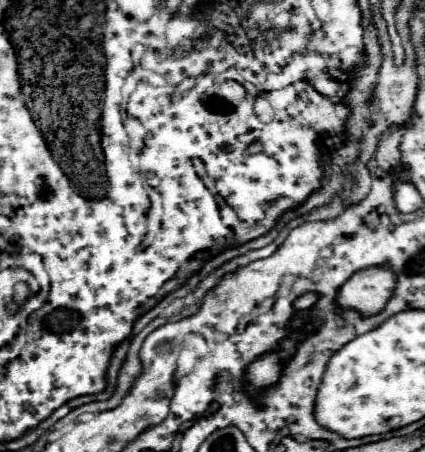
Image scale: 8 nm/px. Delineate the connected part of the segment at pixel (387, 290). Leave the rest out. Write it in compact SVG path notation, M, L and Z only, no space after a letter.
M369 266L367 270L359 270L359 274L353 274L341 288L339 288L339 310L359 310L359 314L375 316L387 306L387 298L391 298L391 292L395 288L395 274L387 270L387 266Z

